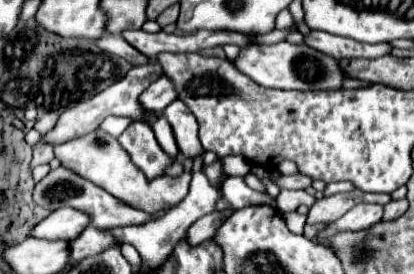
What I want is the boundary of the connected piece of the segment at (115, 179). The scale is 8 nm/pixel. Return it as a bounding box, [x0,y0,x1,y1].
[55,131,193,211]

